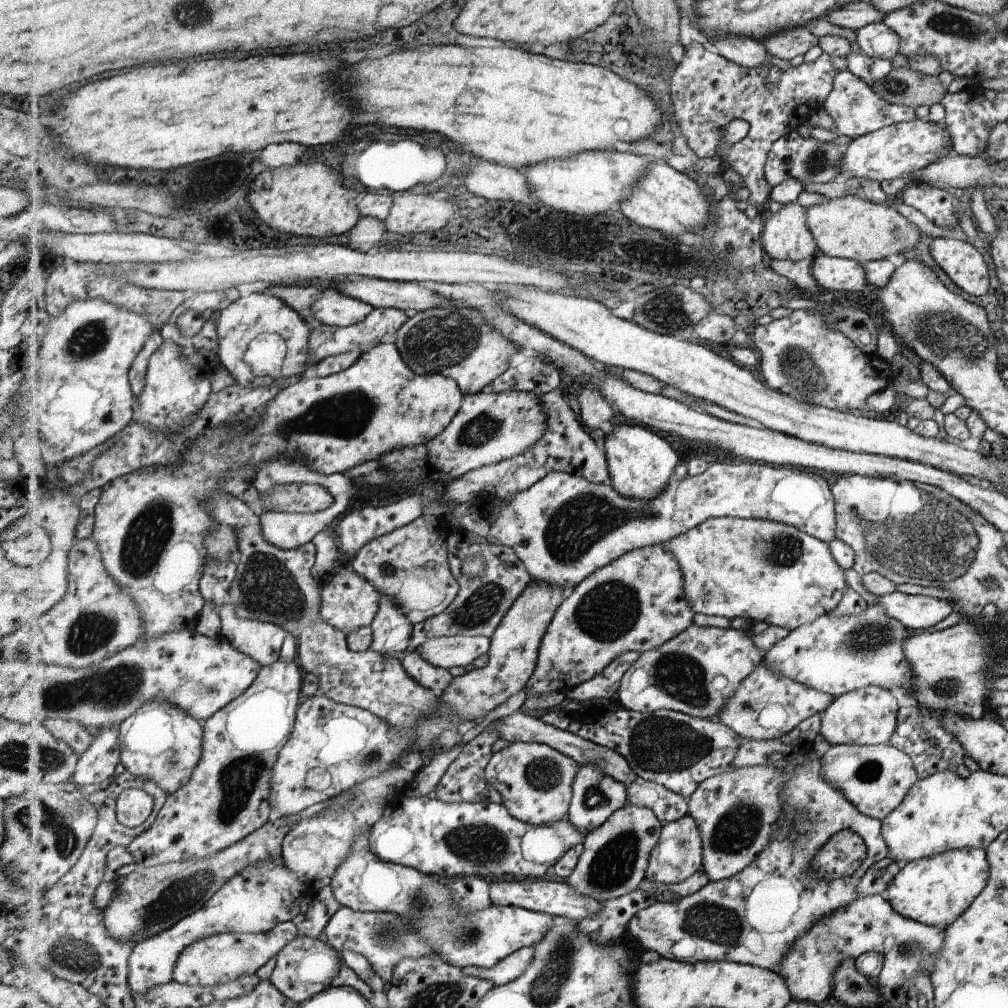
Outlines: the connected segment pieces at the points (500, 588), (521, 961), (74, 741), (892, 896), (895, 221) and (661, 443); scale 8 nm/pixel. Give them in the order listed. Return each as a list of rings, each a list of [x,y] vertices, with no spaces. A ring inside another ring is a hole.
[[[463,529],[450,536],[448,546],[449,563],[453,575],[460,583],[459,595],[441,616],[438,615],[414,626],[412,642],[409,644],[409,649],[405,654],[416,652],[430,639],[440,637],[453,637],[462,634],[471,637],[484,635],[492,638],[501,622],[505,619],[507,612],[513,607],[513,604],[516,604],[516,600],[521,597],[521,594],[528,588],[529,584],[533,582],[527,568],[511,547],[491,544],[489,540],[486,542],[485,538],[480,538]],[[470,553],[483,556],[485,560],[483,577],[471,577],[463,574],[462,565]]]
[[[523,947],[503,958],[497,965],[491,968],[477,968],[477,966],[467,966],[465,973],[469,976],[481,976],[494,982],[496,986],[507,986],[510,982],[515,982],[521,978],[535,956],[534,947]]]
[[[49,719],[45,722],[49,732],[59,740],[65,740],[75,752],[82,755],[91,748],[95,738],[95,731],[76,721],[64,719]]]
[[[946,850],[941,854],[900,866],[899,872],[887,886],[884,897],[901,916],[909,920],[929,926],[942,924],[946,927],[981,892],[986,879],[987,862],[984,850]]]
[[[856,195],[828,199],[822,204],[809,207],[809,228],[816,237],[819,249],[833,257],[857,260],[869,264],[883,260],[889,254],[904,254],[913,251],[911,246],[917,242],[917,226],[893,210],[891,206],[875,204]]]
[[[618,423],[606,435],[604,446],[608,456],[610,480],[613,488],[621,492],[621,496],[653,500],[668,487],[679,464],[679,454],[665,438],[655,433],[655,430],[641,424]]]

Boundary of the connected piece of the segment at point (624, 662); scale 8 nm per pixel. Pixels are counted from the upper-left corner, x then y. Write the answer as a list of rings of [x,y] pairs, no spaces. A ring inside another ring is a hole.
[[[635,651],[619,656],[599,676],[568,690],[566,693],[568,699],[587,702],[587,700],[595,700],[595,698],[613,698],[615,694],[618,694],[623,676],[639,660],[639,656],[641,656],[641,652]]]

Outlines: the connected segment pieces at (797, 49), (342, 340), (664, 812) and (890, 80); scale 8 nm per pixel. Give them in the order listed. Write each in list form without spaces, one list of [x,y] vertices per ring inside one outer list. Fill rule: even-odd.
[[[801,26],[801,28],[777,32],[776,35],[769,36],[762,42],[772,56],[789,61],[797,56],[804,56],[813,46],[820,46],[821,37],[815,36],[809,28]]]
[[[374,309],[366,320],[361,323],[349,327],[336,327],[333,325],[313,325],[312,334],[309,340],[309,349],[311,349],[308,362],[311,365],[321,363],[325,358],[357,351],[363,346],[371,346],[371,344],[381,345],[382,343],[394,343],[398,336],[399,330],[409,321],[407,312],[400,309]]]
[[[638,777],[628,788],[628,804],[652,808],[665,825],[688,814],[688,799],[655,781]]]
[[[910,68],[890,69],[887,76],[874,83],[875,94],[881,96],[887,104],[909,106],[915,109],[919,105],[939,103],[947,93],[937,75],[923,76]]]

